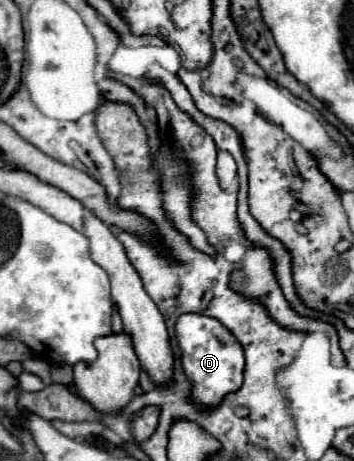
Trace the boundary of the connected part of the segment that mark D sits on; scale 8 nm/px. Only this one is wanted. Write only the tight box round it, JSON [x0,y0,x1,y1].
[175,314,245,412]

